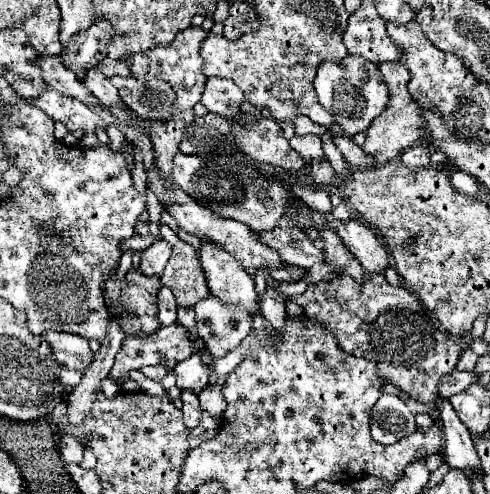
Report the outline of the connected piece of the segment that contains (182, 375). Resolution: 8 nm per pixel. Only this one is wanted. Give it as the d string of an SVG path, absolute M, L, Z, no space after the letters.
M198 352L192 354L188 360L176 364L174 372L178 376L176 384L182 390L192 390L192 392L200 394L208 386L208 378L210 378L208 360Z

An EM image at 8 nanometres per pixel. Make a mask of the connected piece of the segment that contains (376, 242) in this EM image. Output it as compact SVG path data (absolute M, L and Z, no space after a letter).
M324 214L324 220L332 222L332 228L336 228L338 236L344 240L344 246L358 258L366 272L384 274L384 270L390 266L390 256L386 246L370 228L356 220L350 220L348 224L338 222L332 218L332 214Z

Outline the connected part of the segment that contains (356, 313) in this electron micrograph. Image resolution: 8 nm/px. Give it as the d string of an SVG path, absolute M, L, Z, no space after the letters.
M336 274L330 282L308 284L302 294L290 296L290 300L302 306L310 320L330 330L338 338L340 350L372 360L384 384L398 386L422 402L428 412L438 412L434 404L436 388L440 378L456 368L462 340L440 332L426 316L426 310L416 304L418 300L410 290L394 288L384 276L364 274L364 282L358 282L352 276Z

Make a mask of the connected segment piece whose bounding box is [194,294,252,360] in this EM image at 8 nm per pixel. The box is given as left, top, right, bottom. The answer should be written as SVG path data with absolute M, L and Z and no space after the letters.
M212 294L196 304L196 330L214 360L226 356L250 332L252 322L236 308L224 308Z

